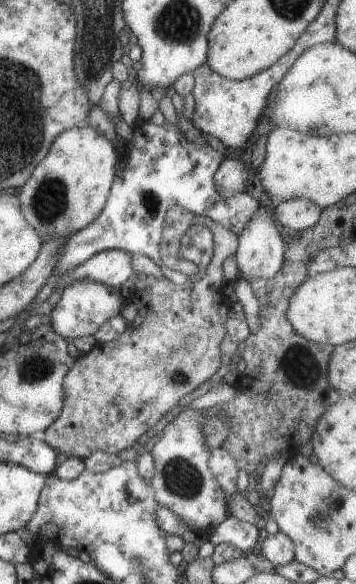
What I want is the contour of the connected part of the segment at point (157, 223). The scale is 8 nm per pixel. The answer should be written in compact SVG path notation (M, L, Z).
M138 120L131 125L131 129L133 134L131 142L120 141L123 147L125 147L126 166L119 177L114 178L103 209L90 224L78 229L74 234L67 237L65 245L58 252L58 260L54 265L52 273L57 272L58 276L60 276L101 250L123 250L128 251L132 255L147 256L155 265L162 269L163 277L186 283L191 279L190 277L186 275L180 276L179 273L173 274L167 267L162 265L159 258L158 244L165 211L171 206L181 206L183 209L190 211L191 214L212 219L219 226L233 232L236 236L241 233L245 224L250 220L251 215L256 212L258 203L246 192L224 198L216 190L213 174L223 157L221 153L214 151L211 146L207 145L205 149L197 149L192 142L187 142L177 125L170 125L167 121L161 126L156 126L148 120Z

